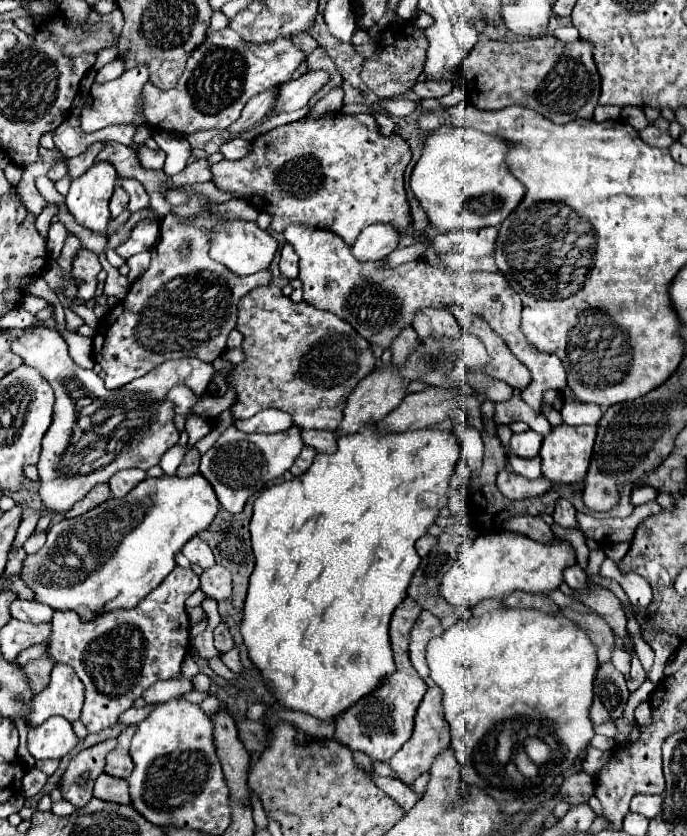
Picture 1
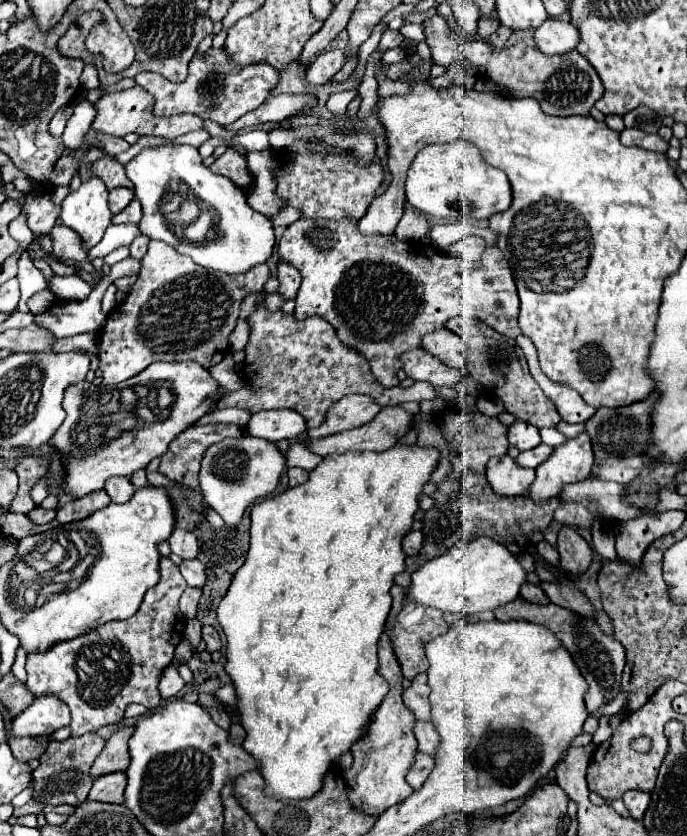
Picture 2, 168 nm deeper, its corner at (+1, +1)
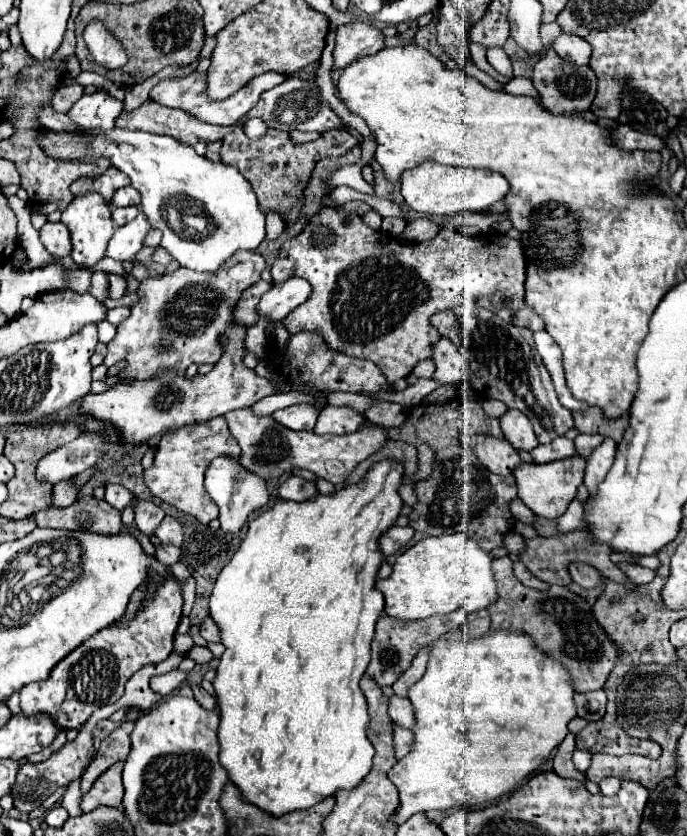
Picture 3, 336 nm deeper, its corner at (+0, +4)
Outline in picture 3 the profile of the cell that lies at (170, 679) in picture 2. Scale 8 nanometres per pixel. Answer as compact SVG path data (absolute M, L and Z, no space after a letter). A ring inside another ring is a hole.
M172 669L164 675L156 675L150 679L150 689L160 695L170 695L174 689L178 689L186 679L186 673L180 669Z

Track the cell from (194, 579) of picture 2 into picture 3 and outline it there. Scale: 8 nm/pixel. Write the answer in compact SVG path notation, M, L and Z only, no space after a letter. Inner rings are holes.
M154 545L154 557L164 565L174 565L180 559L180 547L176 545Z

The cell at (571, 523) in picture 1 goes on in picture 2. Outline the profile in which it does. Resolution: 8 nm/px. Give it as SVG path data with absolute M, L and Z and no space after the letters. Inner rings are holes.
M563 524L563 528L559 530L557 550L561 556L561 568L565 572L583 572L591 562L589 544L569 524Z

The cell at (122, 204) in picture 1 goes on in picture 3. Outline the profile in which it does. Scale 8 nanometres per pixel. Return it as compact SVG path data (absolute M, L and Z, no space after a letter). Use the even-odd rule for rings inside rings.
M122 187L114 193L114 199L112 199L112 205L114 207L128 207L128 205L140 205L140 193L134 189L134 187Z

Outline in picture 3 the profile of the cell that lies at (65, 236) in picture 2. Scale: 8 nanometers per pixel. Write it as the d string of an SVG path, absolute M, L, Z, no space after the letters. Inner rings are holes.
M46 221L44 227L40 229L40 239L50 255L56 257L70 255L70 233L66 231L66 227L62 227L62 223Z

